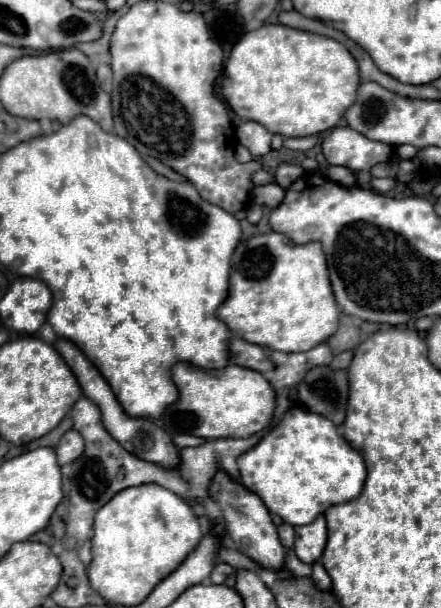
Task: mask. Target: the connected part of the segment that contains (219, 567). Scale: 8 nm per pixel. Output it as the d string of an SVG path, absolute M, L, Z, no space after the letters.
M217 563L213 573L211 573L211 581L213 583L225 583L225 579L233 573L233 567L227 565L227 563Z

